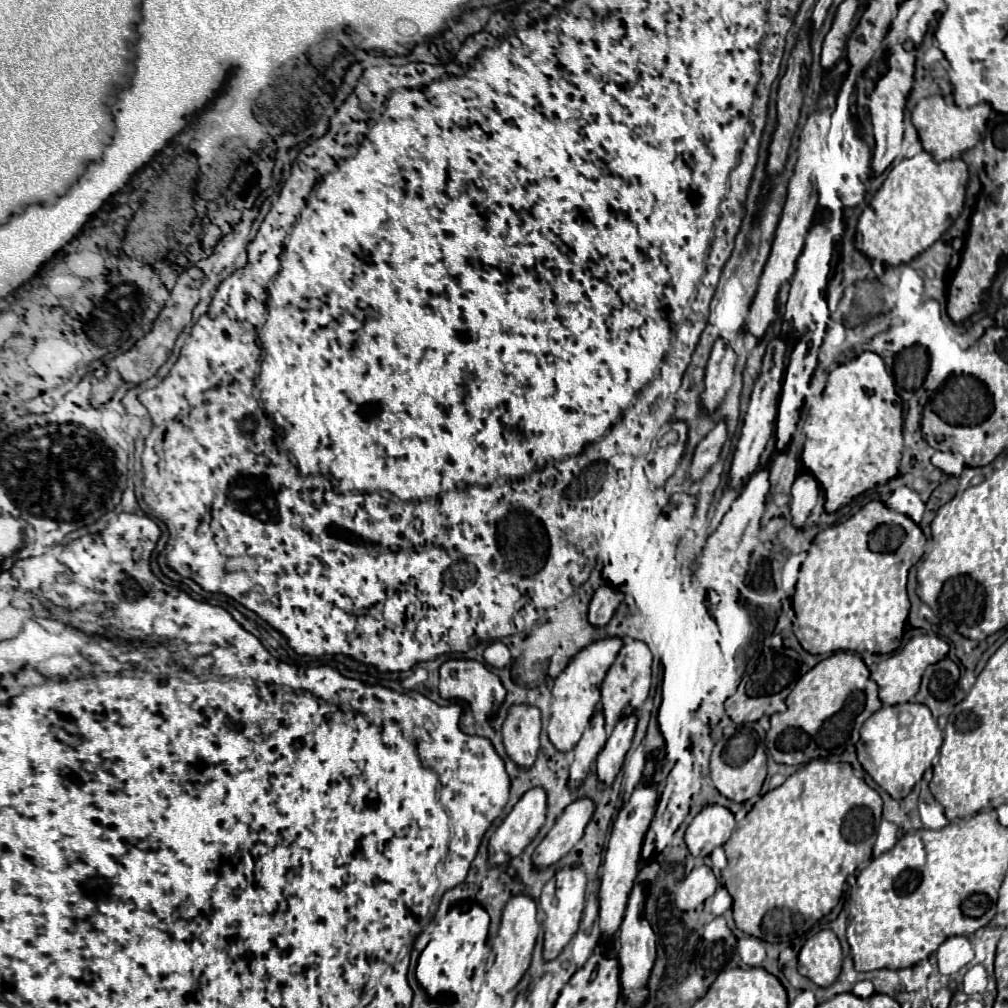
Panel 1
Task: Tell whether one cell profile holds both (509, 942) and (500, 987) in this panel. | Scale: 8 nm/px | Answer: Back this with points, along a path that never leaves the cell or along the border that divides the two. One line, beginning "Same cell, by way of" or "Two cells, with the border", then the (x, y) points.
Same cell, by way of (506, 984)

